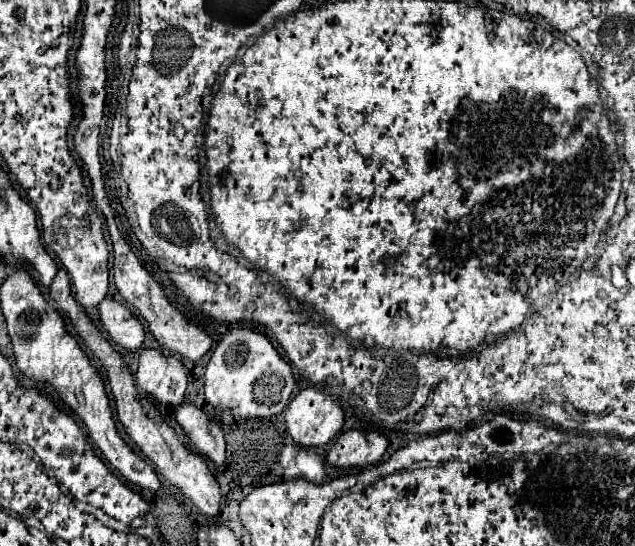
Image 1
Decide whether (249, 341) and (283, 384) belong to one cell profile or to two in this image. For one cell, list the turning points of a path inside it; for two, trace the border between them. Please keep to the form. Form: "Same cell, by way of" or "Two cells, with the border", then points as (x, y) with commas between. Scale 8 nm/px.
Same cell, by way of (270, 354)

